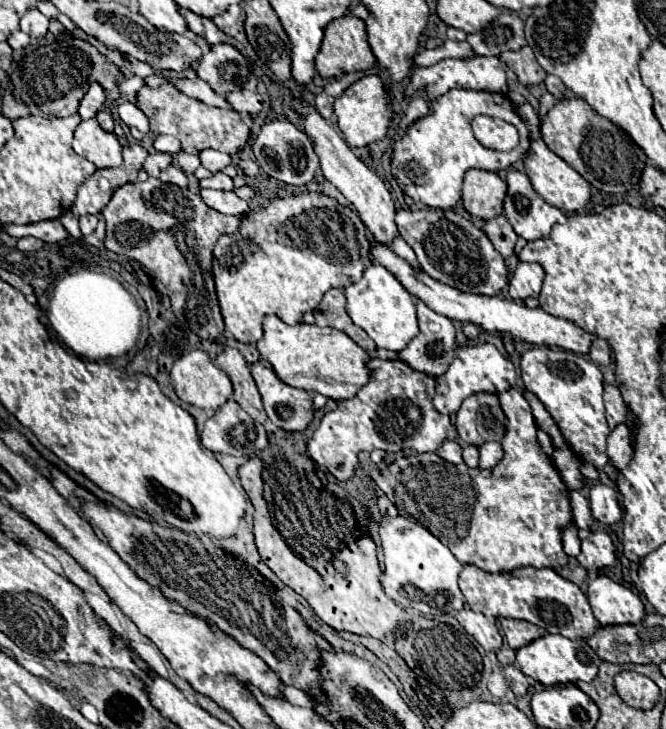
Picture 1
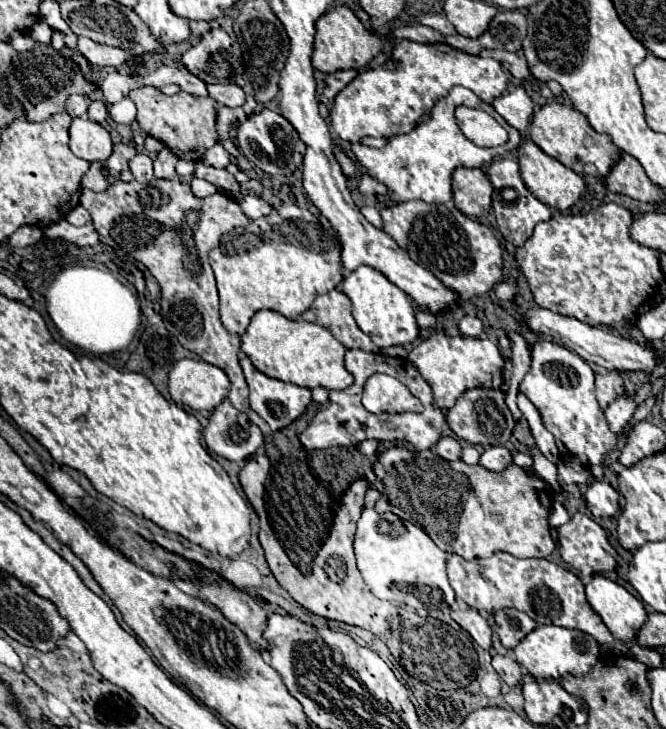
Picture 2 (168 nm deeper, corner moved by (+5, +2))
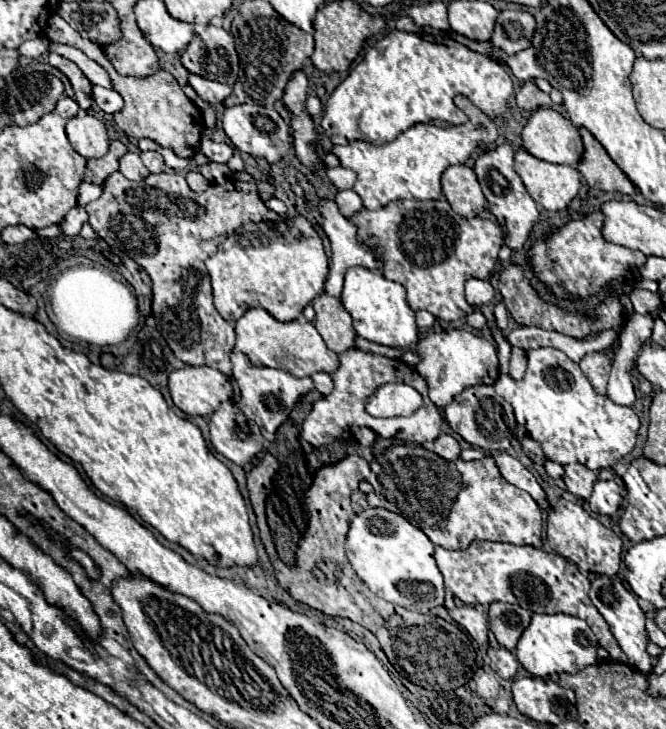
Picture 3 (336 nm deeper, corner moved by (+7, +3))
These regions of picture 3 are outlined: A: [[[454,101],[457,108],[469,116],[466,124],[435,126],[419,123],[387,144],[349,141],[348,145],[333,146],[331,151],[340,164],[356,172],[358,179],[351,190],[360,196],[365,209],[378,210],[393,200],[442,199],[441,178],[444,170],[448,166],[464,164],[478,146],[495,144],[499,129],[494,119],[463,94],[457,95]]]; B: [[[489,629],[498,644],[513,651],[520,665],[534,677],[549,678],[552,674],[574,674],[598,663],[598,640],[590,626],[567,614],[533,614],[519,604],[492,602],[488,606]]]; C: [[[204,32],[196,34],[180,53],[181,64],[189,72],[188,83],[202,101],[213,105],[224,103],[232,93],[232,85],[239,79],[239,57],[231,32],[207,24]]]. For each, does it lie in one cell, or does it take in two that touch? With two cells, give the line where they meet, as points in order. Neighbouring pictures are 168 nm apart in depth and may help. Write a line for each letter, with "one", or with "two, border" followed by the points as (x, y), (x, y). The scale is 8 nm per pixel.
A: one
B: two, border (531, 615), (529, 623), (517, 640), (513, 650)
C: two, border (189, 73), (227, 83), (231, 86)

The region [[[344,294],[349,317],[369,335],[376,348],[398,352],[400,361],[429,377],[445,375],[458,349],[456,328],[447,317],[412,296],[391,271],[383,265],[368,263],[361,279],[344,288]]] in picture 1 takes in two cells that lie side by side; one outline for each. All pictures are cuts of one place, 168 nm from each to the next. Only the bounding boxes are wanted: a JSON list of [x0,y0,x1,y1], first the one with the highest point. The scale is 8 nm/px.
[[344,264,419,352],[398,296,458,377]]

